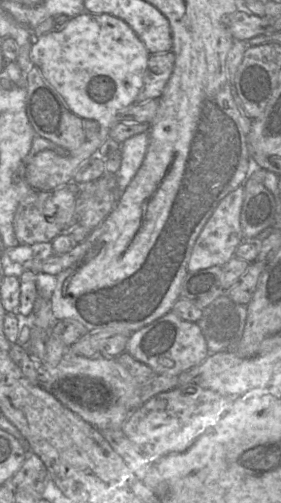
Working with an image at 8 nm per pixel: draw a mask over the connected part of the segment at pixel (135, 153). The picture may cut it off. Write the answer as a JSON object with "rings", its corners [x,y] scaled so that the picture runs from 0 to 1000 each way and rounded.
{"rings":[[[530,264],[470,270],[431,284],[431,328],[413,346],[416,372],[438,384],[502,332],[530,286]]]}

